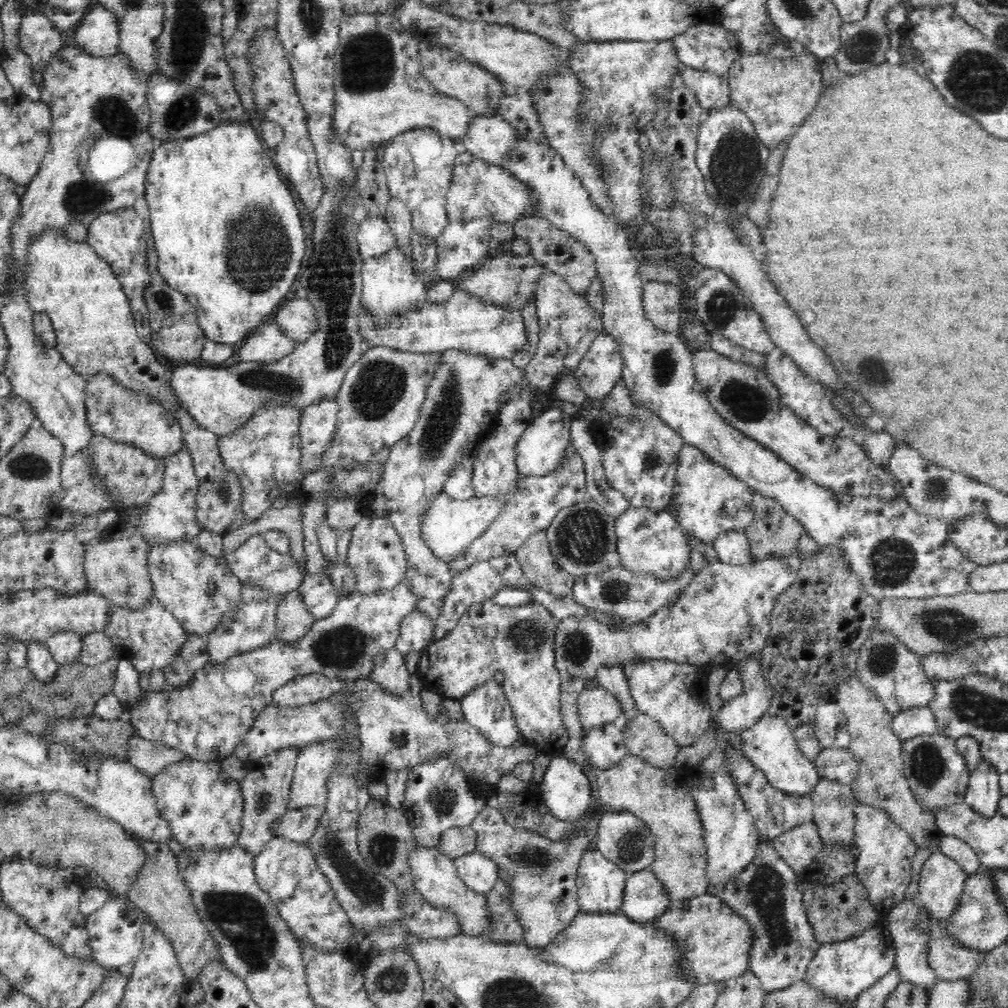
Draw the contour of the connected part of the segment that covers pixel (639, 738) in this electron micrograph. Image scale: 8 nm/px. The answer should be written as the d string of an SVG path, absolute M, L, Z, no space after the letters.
M641 713L632 722L630 732L623 732L627 754L639 756L652 767L671 771L680 752L680 743L652 716Z

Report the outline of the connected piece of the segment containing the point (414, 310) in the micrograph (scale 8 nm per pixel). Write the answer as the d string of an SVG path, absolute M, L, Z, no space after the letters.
M400 250L390 251L380 260L366 261L361 277L364 312L378 332L386 331L393 321L402 321L420 313L427 306L428 286L415 274L410 258Z

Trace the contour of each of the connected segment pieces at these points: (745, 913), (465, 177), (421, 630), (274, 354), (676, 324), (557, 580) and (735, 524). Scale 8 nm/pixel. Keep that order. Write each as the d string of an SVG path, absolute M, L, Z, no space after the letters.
M769 841L761 844L762 852L756 856L756 860L742 874L736 876L726 888L726 892L720 896L732 913L740 916L749 924L749 968L760 979L766 992L792 986L802 980L806 972L809 960L814 956L820 946L813 937L813 932L807 919L807 913L803 906L803 899L797 889L797 872L780 856L780 853Z
M462 153L455 160L452 186L447 194L445 209L450 223L460 219L475 219L494 215L499 222L512 222L520 217L525 204L530 200L527 188L510 176L499 164L492 164L481 158Z
M416 609L404 620L395 646L406 655L424 650L435 639L434 617L428 611Z
M271 321L264 322L254 329L254 334L242 342L238 358L242 363L266 362L276 363L294 351L296 344L284 335L278 325Z
M646 280L645 304L648 317L662 331L678 336L684 318L681 293L682 289L675 285Z
M547 531L535 532L515 550L528 583L553 597L570 597L576 577L566 571L552 553Z
M686 443L679 459L675 491L668 511L676 517L683 531L702 546L713 545L720 534L729 530L744 531L753 517L753 490L694 445Z

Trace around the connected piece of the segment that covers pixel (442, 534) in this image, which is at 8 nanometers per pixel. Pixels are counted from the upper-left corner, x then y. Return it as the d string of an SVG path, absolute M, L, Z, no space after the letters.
M444 490L433 494L427 507L418 515L417 531L423 543L432 551L432 554L445 564L456 565L464 560L468 548L498 516L507 500L497 498L480 498L474 500L455 499Z

